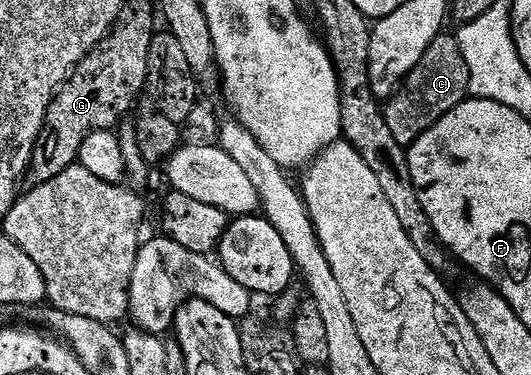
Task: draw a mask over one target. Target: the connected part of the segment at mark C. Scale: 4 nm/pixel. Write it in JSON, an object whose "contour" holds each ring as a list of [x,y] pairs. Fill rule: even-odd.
{"contour":[[[449,33],[437,35],[432,45],[424,49],[424,57],[416,61],[416,69],[412,69],[402,86],[385,100],[388,130],[402,147],[409,149],[418,138],[428,133],[428,129],[432,129],[432,125],[436,125],[436,121],[440,121],[440,117],[452,113],[452,109],[456,109],[456,105],[463,103],[470,94],[468,61],[464,61],[461,42]]]}

